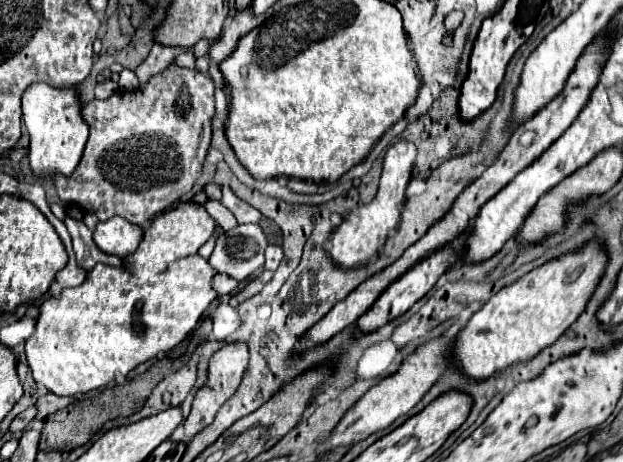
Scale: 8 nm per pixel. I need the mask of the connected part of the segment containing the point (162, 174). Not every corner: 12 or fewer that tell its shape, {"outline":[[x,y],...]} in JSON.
{"outline":[[170,65],[86,103],[60,201],[144,229],[202,175],[214,83]]}

